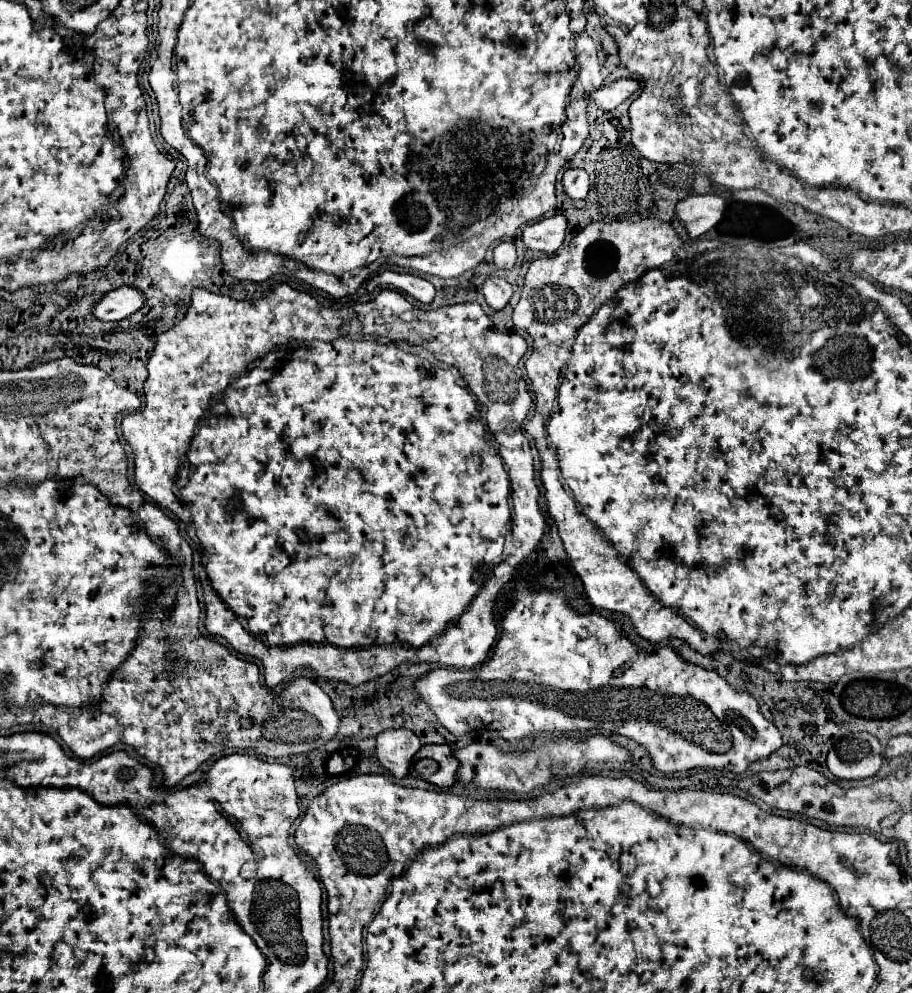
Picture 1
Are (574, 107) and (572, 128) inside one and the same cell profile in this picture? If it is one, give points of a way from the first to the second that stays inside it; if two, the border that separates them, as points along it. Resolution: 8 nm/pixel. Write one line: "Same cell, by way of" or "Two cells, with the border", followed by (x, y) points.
Same cell, by way of (582, 118)

